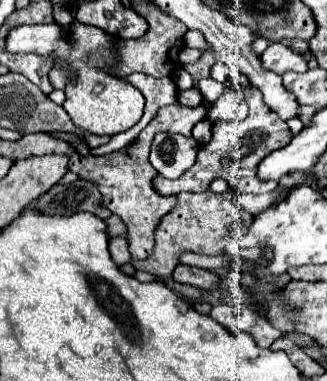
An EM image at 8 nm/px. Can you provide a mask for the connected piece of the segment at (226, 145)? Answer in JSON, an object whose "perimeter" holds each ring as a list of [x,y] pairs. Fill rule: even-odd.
{"perimeter":[[[237,85],[237,91],[249,101],[249,115],[243,121],[217,121],[211,127],[211,141],[203,143],[199,153],[197,153],[197,161],[195,165],[185,171],[179,179],[165,179],[163,175],[157,175],[153,179],[153,187],[157,189],[157,193],[161,195],[177,195],[181,191],[205,191],[209,187],[209,183],[217,177],[227,179],[227,183],[235,183],[239,185],[241,179],[249,179],[251,183],[251,175],[257,169],[257,163],[269,155],[271,151],[287,145],[293,137],[293,133],[287,127],[287,121],[283,121],[281,117],[277,117],[277,113],[273,113],[261,93],[255,87],[241,87]]]}

